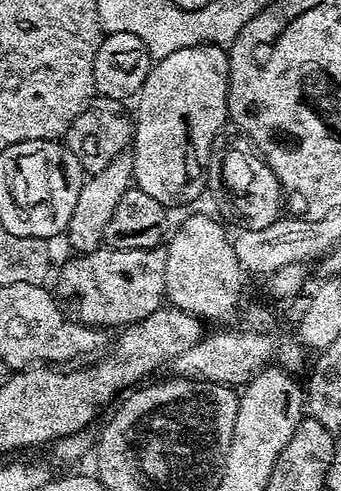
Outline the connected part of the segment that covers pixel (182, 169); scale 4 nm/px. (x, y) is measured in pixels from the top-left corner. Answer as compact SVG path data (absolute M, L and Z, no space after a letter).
M203 43L190 49L178 49L170 53L170 57L155 60L148 70L146 81L139 89L135 103L134 134L130 144L135 186L140 187L142 193L150 193L154 201L169 209L194 202L200 194L205 194L206 161L214 154L220 126L229 122L227 50L214 43Z

